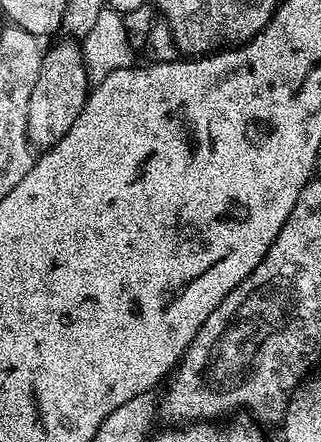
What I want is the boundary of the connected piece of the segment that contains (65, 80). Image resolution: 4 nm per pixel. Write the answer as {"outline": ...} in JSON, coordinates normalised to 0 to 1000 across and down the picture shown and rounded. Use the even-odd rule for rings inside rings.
{"outline":[[[196,90],[134,113],[125,167],[93,215],[93,251],[81,260],[81,278],[87,314],[112,333],[181,324],[181,314],[193,314],[193,305],[206,305],[206,296],[231,287],[231,269],[255,260],[255,242],[280,208],[259,109],[234,90]]]}

